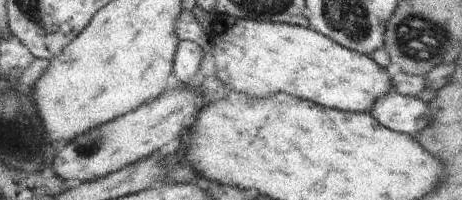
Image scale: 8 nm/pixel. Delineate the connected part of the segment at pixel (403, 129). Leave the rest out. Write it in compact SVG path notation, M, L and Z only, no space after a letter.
M394 90L378 98L369 112L384 127L406 135L420 131L432 117L429 107L422 100L403 96Z

